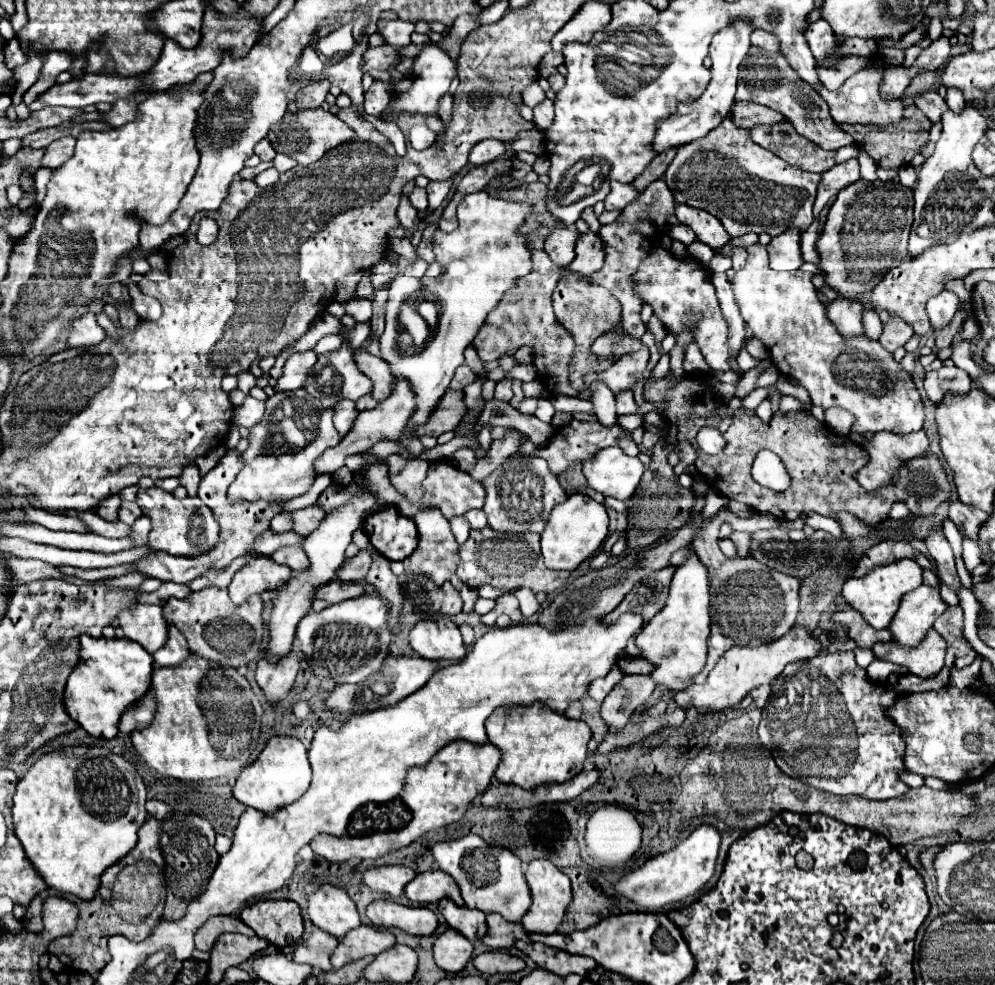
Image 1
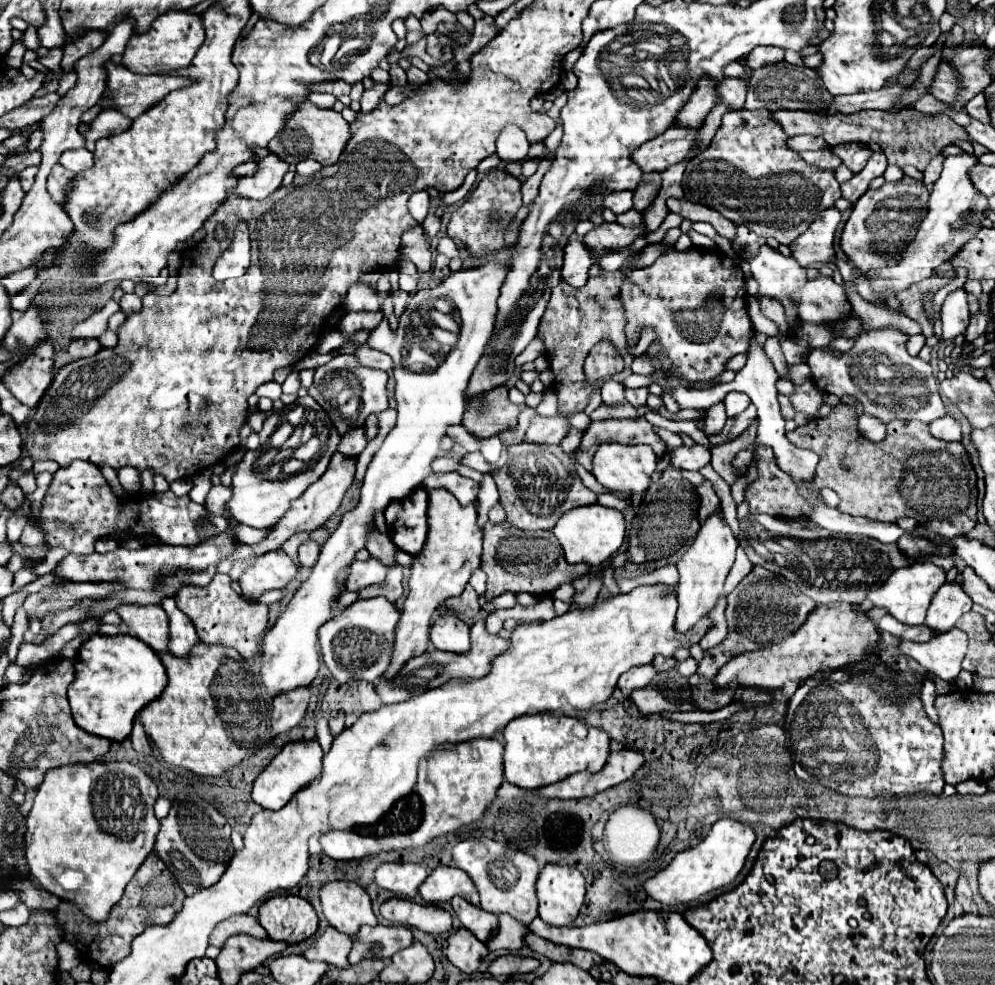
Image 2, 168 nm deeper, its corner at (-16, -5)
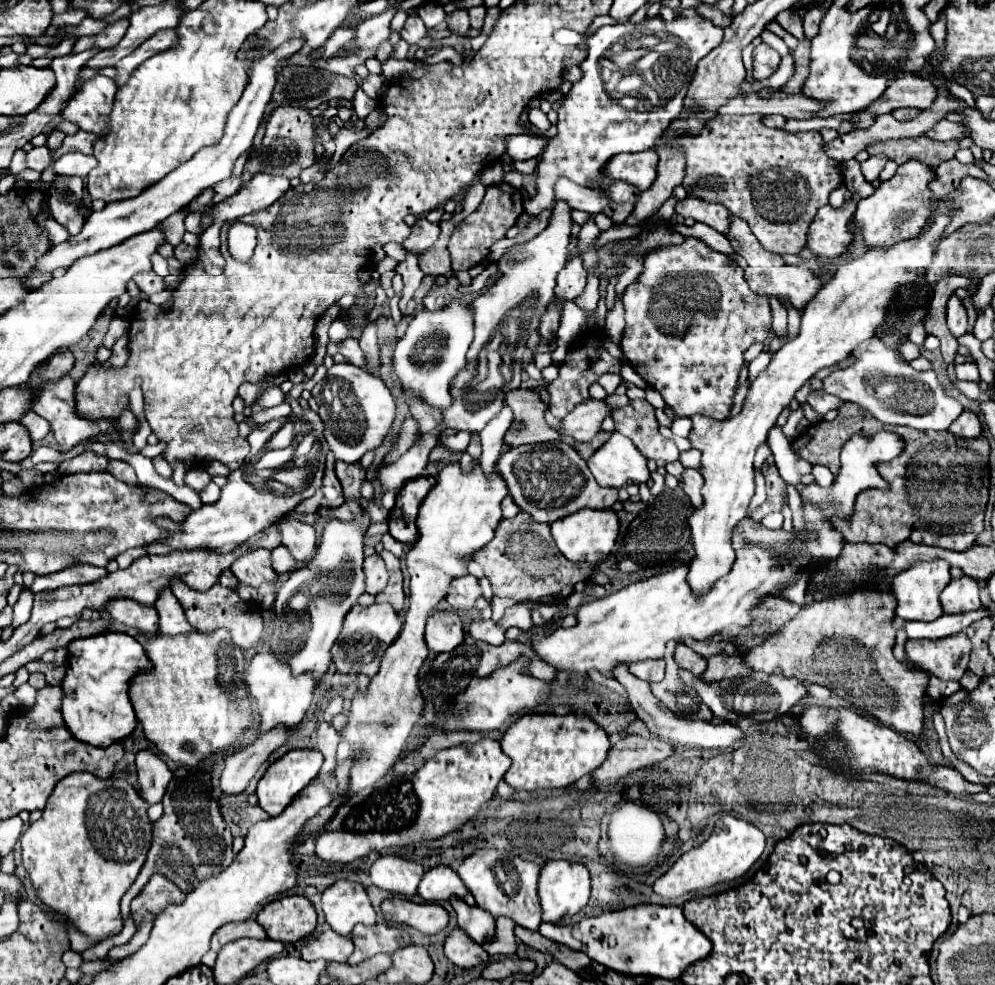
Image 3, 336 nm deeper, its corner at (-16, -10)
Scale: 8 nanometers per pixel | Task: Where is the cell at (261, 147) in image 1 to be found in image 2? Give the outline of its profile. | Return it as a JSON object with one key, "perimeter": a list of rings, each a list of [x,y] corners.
{"perimeter":[[[274,153],[258,161],[258,173],[252,177],[240,177],[236,189],[230,195],[244,195],[250,199],[264,199],[282,185],[282,177],[288,173],[288,163]]]}

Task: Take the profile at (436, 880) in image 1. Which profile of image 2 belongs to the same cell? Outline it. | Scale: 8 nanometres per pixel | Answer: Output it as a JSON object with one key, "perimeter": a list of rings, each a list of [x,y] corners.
{"perimeter":[[[438,867],[434,869],[424,885],[420,885],[420,895],[426,903],[444,903],[460,895],[472,905],[478,905],[478,891],[472,879],[458,867]]]}

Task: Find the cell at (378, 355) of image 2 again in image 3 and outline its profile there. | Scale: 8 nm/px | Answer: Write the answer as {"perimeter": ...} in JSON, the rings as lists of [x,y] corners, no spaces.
{"perimeter":[[[346,338],[344,342],[340,342],[340,344],[338,344],[338,352],[340,352],[350,364],[354,364],[354,366],[364,366],[364,364],[366,364],[366,360],[364,360],[364,356],[362,356],[362,350],[360,350],[356,338]]]}

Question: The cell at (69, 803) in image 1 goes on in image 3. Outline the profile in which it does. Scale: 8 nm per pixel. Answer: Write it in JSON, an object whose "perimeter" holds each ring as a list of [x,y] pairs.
{"perimeter":[[[76,772],[56,784],[42,818],[32,822],[20,838],[22,866],[26,868],[40,902],[94,942],[102,942],[122,930],[120,900],[144,866],[152,842],[150,820],[146,814],[148,806],[150,804],[142,800],[138,790],[124,778],[100,780],[88,772]]]}

